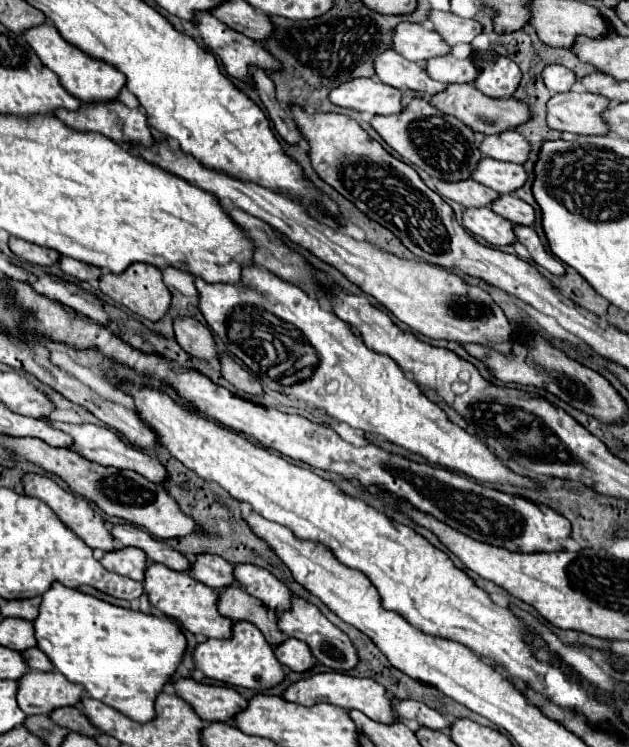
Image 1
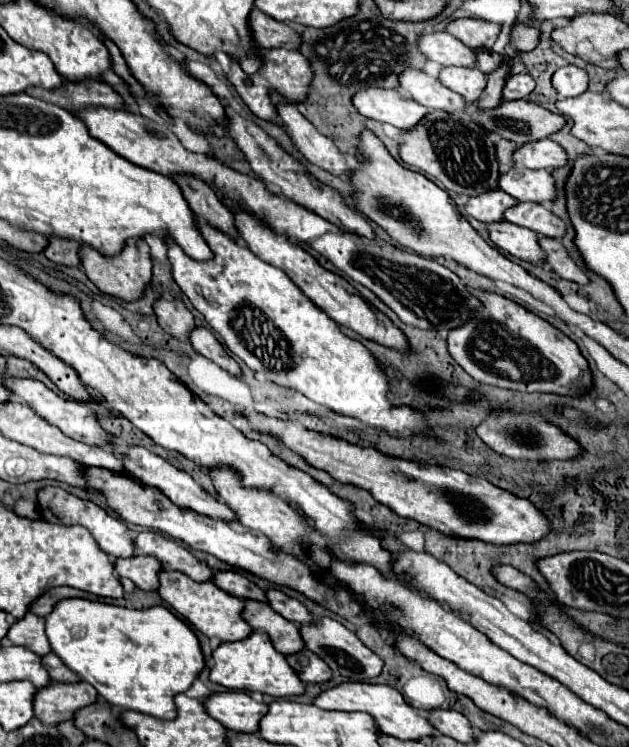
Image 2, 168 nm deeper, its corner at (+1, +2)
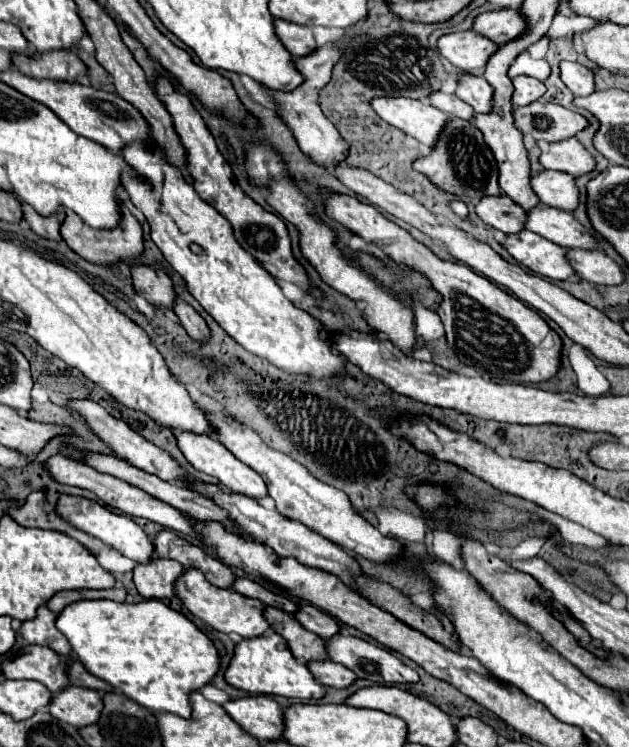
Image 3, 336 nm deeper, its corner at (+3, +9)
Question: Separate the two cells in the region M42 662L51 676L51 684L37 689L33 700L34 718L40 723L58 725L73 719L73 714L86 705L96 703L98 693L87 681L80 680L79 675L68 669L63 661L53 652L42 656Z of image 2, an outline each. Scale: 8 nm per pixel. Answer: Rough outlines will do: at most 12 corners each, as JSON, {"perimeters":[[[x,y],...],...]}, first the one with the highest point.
{"perimeters":[[[55,653],[42,656],[41,661],[52,681],[80,681]],[[52,681],[37,689],[34,718],[58,725],[96,703],[87,681]]]}

